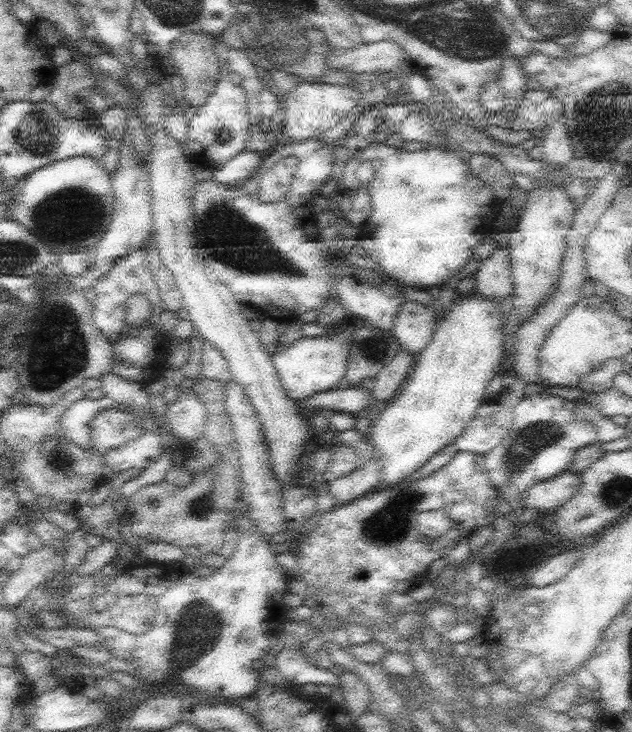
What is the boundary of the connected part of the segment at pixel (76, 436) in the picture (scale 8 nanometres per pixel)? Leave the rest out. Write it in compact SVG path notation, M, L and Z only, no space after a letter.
M103 398L103 400L79 400L77 404L71 404L65 414L63 414L63 434L79 444L81 448L89 450L93 448L91 444L91 422L95 420L95 416L99 416L103 410L113 410L117 408L117 402L111 398Z

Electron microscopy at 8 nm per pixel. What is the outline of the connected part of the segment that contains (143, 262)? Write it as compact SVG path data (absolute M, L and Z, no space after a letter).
M139 250L139 252L133 252L133 254L127 254L125 258L121 258L115 266L113 266L113 270L111 270L111 274L107 274L105 278L103 278L103 282L99 282L93 290L95 290L95 294L97 294L97 300L93 302L93 318L95 318L95 324L97 324L97 328L107 336L107 338L111 338L111 336L115 336L115 334L121 334L123 332L123 328L127 326L125 324L125 308L127 308L127 302L129 302L129 298L135 294L135 292L139 292L139 294L145 294L149 300L151 300L151 310L153 310L153 314L151 314L151 318L149 318L149 322L145 322L143 324L143 328L139 330L139 334L135 336L135 338L131 338L131 336L123 336L119 342L113 342L113 350L115 350L115 358L113 358L113 374L121 374L123 378L133 378L133 380L145 380L149 374L145 374L151 366L153 366L153 362L155 362L155 350L159 348L159 346L163 346L163 340L161 340L161 334L163 334L163 330L161 330L161 326L159 326L159 312L163 312L165 308L163 308L163 300L161 300L161 294L159 294L159 290L157 290L157 286L155 286L155 280L153 280L153 276L151 276L151 272L149 272L149 260L147 260L147 250Z

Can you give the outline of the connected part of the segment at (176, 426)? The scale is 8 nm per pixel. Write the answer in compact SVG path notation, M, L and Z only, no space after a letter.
M185 378L177 386L179 388L177 400L171 406L167 406L167 410L165 410L165 416L169 420L173 434L187 442L201 438L203 426L207 422L207 408L199 400L193 384L195 384L195 380Z

